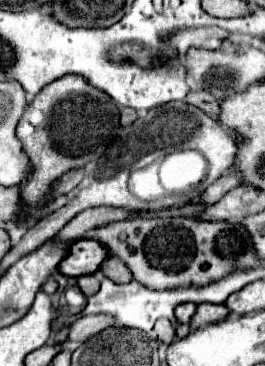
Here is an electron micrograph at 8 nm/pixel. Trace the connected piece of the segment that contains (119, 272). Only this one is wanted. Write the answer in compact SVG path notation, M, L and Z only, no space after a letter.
M112 256L106 258L106 262L102 264L102 268L98 268L98 274L100 274L100 276L106 276L106 278L110 278L112 282L118 282L118 284L132 280L130 270L128 270L118 258L112 258Z

